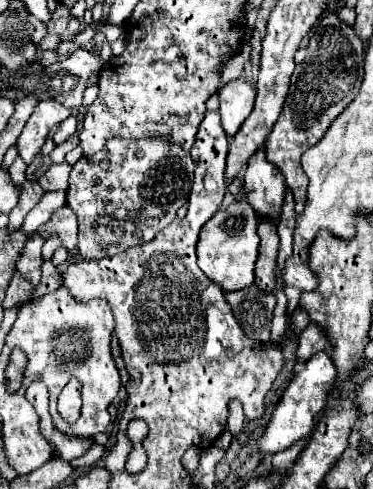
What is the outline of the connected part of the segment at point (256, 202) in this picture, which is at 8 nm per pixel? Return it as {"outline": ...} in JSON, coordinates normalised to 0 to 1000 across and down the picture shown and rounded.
{"outline":[[[686,309],[654,358],[654,387],[665,399],[665,415],[702,444],[745,444],[745,427],[756,419],[756,395],[767,387],[767,370],[751,346],[713,325],[713,309]]]}

